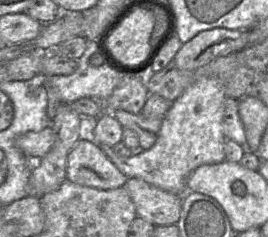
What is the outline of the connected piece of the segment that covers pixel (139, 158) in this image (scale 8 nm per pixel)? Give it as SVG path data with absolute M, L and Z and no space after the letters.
M216 78L199 79L188 87L162 118L155 144L148 150L130 157L117 155L113 148L99 144L105 155L127 178L137 178L164 191L183 196L190 174L198 167L225 161L226 137L223 130L223 84Z

